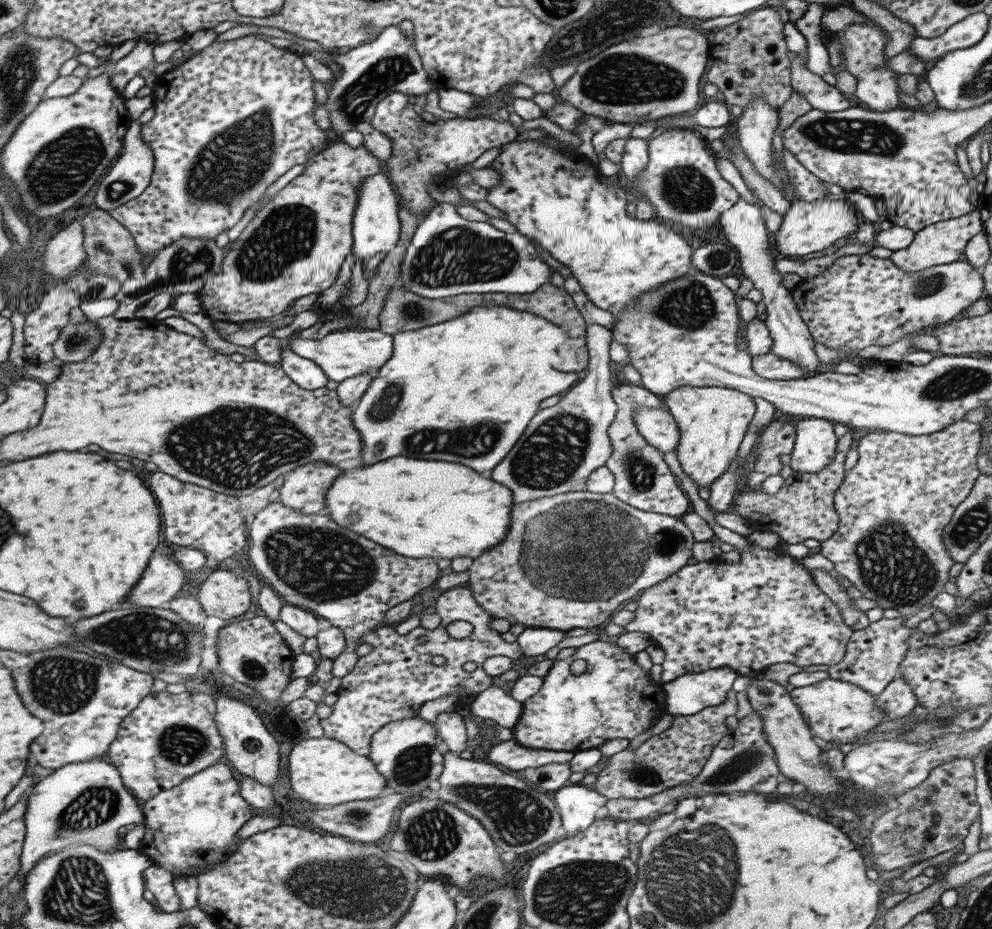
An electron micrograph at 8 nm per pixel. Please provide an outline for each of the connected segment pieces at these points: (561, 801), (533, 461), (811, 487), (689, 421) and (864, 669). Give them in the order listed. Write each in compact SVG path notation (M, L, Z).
M565 784L554 791L553 801L567 836L573 837L597 820L597 812L608 799L583 784Z
M595 323L586 324L585 340L588 363L581 377L563 392L557 404L539 409L525 428L525 434L521 434L515 442L513 450L487 475L493 482L511 490L512 503L585 491L589 474L603 466L611 454L611 443L606 432L617 412L610 393L612 381L607 354L612 331Z
M852 429L836 440L833 458L829 461L829 464L818 470L817 474L807 474L792 470L791 476L785 478L783 486L775 494L765 494L763 490L739 491L738 495L735 495L731 502L729 512L739 515L739 517L747 518L749 521L754 521L757 524L762 524L769 532L775 532L777 537L779 537L779 541L783 543L799 544L807 539L813 539L820 543L823 540L827 540L827 538L835 534L834 532L838 525L838 515L833 507L833 496L835 496L835 490L839 488L844 476L843 461L845 453L849 450L851 442L853 442L851 433Z
M678 386L671 393L661 396L661 401L667 406L667 412L674 418L680 432L679 444L674 450L681 470L699 488L709 488L715 479L725 474L725 469L736 455L739 442L743 438L755 407L748 394L718 386Z
M881 618L869 623L861 630L852 631L846 644L846 651L841 662L829 666L828 678L855 683L864 691L876 696L889 684L894 677L899 676L899 663L908 649L906 638L912 634L914 628L907 628L901 618Z

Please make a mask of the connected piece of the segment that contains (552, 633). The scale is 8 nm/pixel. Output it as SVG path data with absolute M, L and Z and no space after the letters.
M525 627L523 632L516 636L515 641L517 641L524 656L539 656L539 654L545 654L555 644L559 644L564 637L564 631Z

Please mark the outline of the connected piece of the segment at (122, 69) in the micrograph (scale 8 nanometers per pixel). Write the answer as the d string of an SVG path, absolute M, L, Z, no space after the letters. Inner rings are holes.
M137 41L127 56L123 56L113 64L109 71L109 82L115 92L122 96L126 82L133 76L139 75L141 69L147 69L149 72L154 72L155 75L160 75L179 66L175 62L155 64L151 54L152 47L152 43Z

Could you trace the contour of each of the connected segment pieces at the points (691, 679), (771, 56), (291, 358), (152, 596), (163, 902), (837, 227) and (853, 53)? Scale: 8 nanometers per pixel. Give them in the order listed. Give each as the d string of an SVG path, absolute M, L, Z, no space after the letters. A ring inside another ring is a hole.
M729 667L707 669L685 674L660 684L664 710L671 715L687 716L707 706L717 706L726 699L727 691L738 674Z
M771 7L749 11L749 15L737 20L730 26L717 28L707 39L708 54L711 60L707 64L705 80L715 84L723 94L726 106L744 106L758 96L773 110L790 97L791 61L786 56L786 43L783 35L783 24L779 14Z
M289 347L283 348L280 354L280 369L299 387L315 390L325 386L327 377L308 358L297 356Z
M165 555L149 558L139 582L129 590L125 604L159 608L185 588L183 572L177 562Z
M153 864L142 872L144 888L153 894L159 910L164 913L175 912L180 908L180 900L173 886L172 876L170 872Z
M847 198L795 201L782 216L777 236L774 238L774 251L780 252L785 258L796 259L804 254L825 250L840 238L854 232L860 221L859 212Z
M849 24L841 33L835 35L836 44L843 53L843 66L845 70L856 80L855 98L859 99L861 104L865 104L872 111L887 111L895 109L899 104L897 95L897 72L885 70L886 59L883 56L886 32L881 32L881 27L873 24Z

